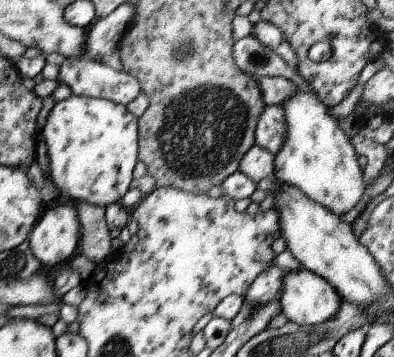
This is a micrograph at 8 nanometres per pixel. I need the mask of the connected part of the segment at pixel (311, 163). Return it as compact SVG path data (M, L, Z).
M301 84L299 90L283 106L287 138L283 150L273 160L273 178L281 184L297 186L313 202L321 204L335 216L345 216L361 200L367 184L363 180L363 170L357 166L357 152L351 140L339 130L333 116L325 114L325 106L317 96Z

